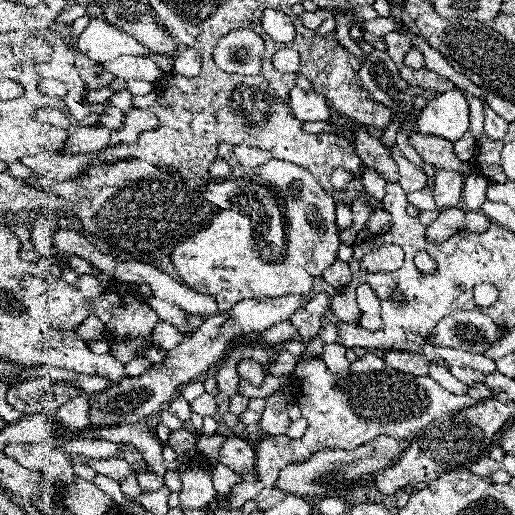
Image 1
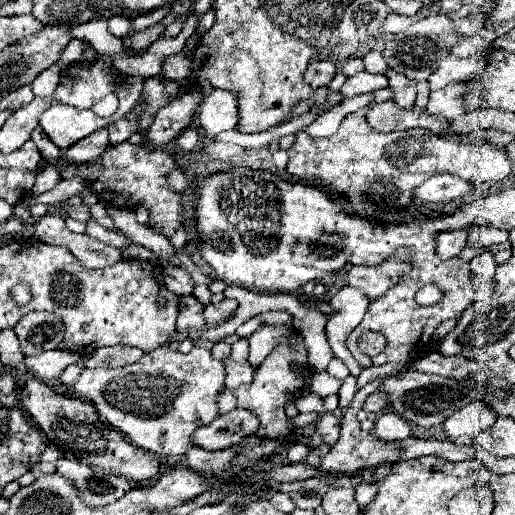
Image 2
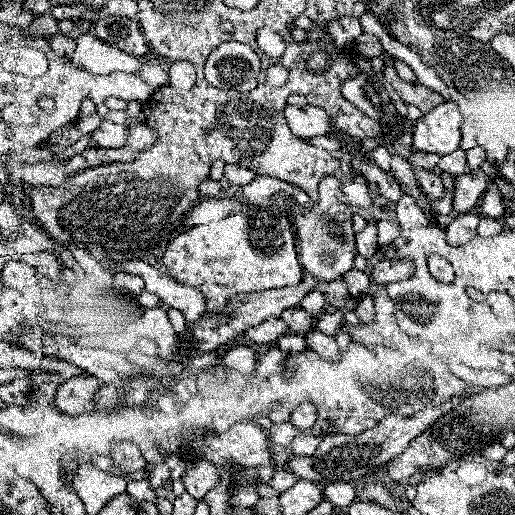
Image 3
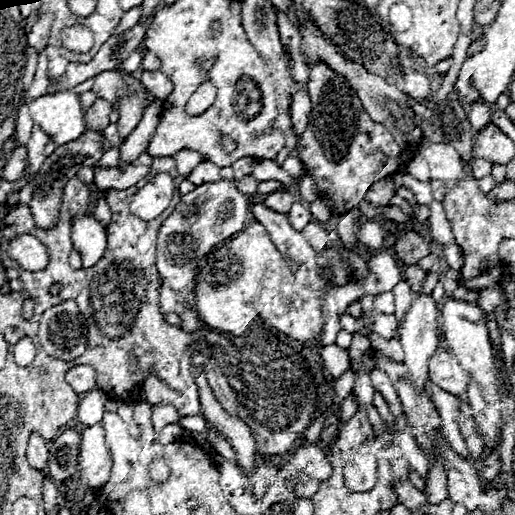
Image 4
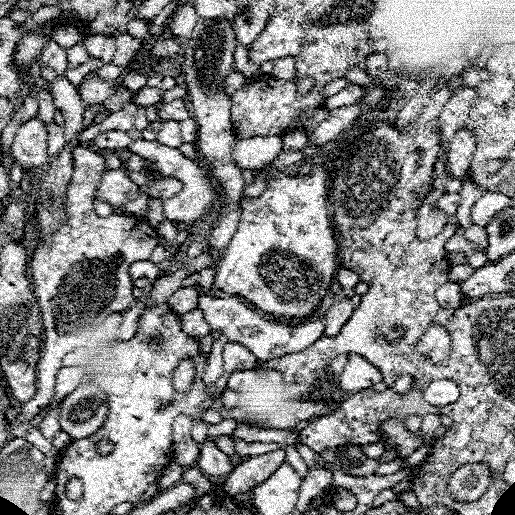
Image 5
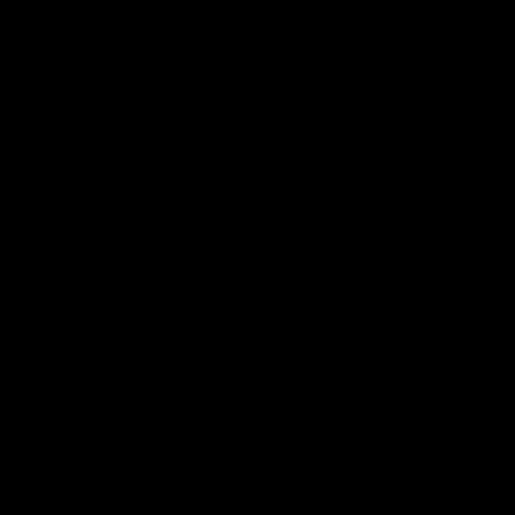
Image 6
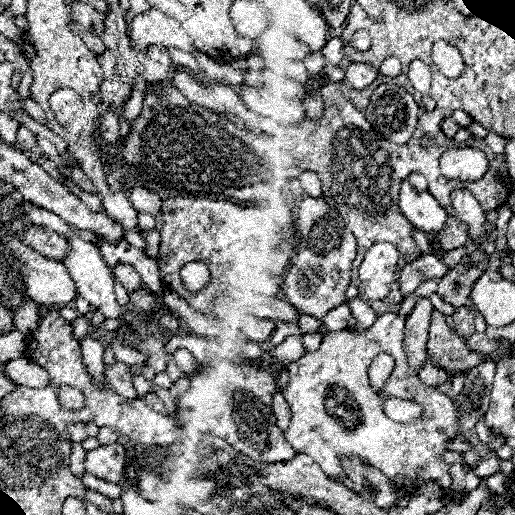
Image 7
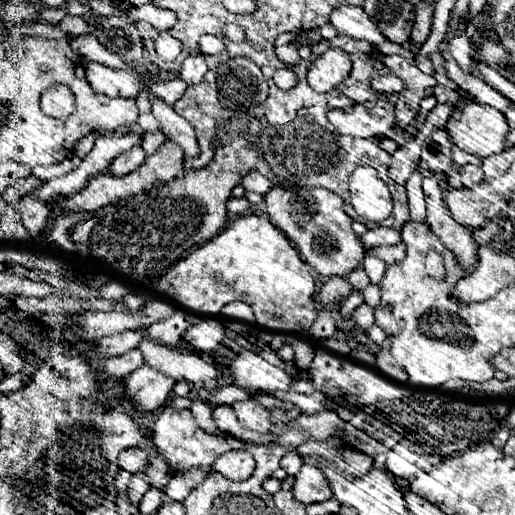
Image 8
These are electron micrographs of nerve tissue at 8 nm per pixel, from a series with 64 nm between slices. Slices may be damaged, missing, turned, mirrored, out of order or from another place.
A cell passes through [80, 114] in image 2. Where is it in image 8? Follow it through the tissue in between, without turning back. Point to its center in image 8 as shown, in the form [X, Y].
[480, 130]

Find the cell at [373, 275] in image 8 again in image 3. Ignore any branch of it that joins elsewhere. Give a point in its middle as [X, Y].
[367, 246]

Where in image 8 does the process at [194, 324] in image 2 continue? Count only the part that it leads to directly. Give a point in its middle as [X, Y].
[358, 278]

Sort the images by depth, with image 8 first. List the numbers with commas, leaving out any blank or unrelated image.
8, 7, 4, 3, 1, 5, 2

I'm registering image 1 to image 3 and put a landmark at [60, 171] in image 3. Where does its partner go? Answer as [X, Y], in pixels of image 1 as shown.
[92, 173]

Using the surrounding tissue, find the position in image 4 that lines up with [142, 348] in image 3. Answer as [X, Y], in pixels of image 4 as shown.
[391, 330]

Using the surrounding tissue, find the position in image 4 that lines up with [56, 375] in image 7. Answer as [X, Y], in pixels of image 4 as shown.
[495, 241]

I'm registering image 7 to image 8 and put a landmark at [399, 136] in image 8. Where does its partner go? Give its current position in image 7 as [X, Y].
[439, 250]

